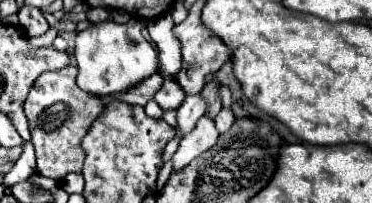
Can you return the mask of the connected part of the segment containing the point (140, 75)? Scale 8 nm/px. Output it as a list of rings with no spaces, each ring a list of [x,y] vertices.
[[[132,18],[126,24],[104,20],[90,24],[86,30],[76,34],[74,58],[78,64],[78,86],[86,92],[106,98],[112,92],[128,90],[136,82],[142,82],[158,70],[158,56],[150,42],[142,36],[144,20]]]

